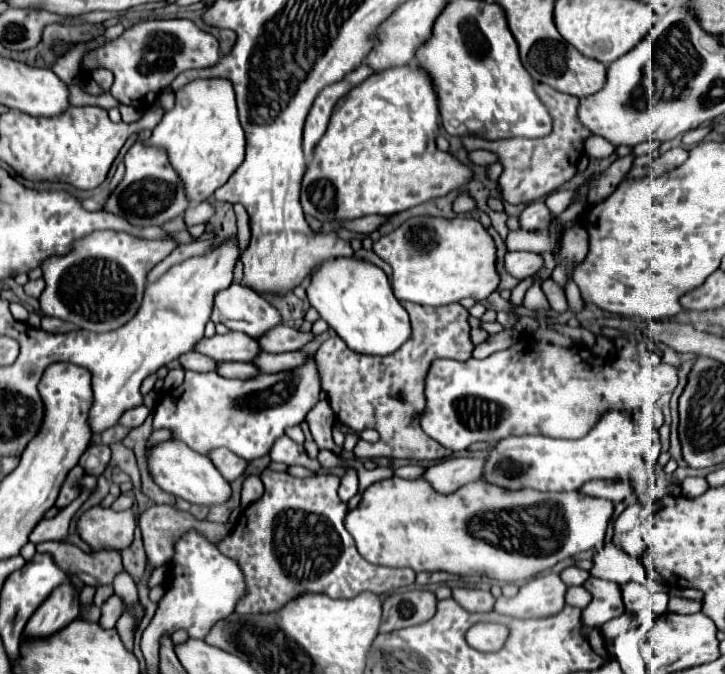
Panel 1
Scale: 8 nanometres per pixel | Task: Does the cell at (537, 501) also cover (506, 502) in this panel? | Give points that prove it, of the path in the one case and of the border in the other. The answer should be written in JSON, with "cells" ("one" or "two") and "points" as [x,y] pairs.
{"cells":"one","points":[[522,501]]}

